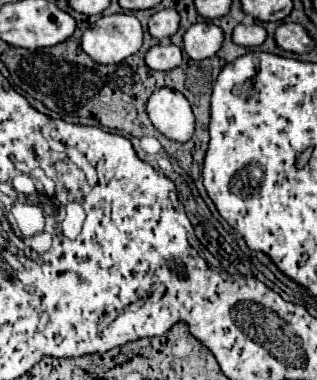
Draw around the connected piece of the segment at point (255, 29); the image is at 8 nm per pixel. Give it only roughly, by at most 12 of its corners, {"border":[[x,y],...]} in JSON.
{"border":[[239,24],[233,40],[239,46],[259,46],[267,38],[261,24]]}

